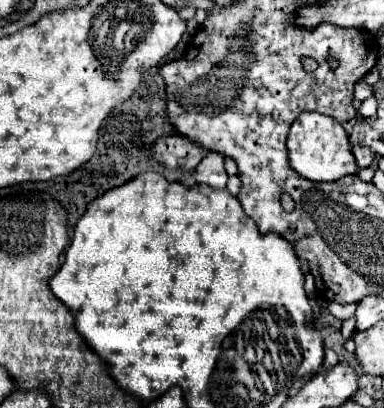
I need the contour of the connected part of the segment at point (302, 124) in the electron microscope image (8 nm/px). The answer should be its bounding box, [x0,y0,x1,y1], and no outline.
[286,111,358,181]

